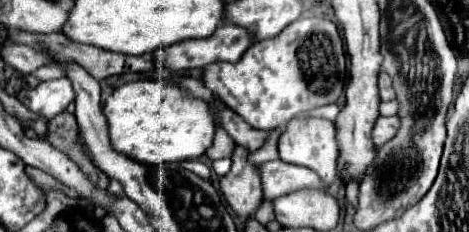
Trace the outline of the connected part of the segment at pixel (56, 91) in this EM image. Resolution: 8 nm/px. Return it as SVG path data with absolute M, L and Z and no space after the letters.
M67 77L53 79L53 81L43 81L35 89L19 91L17 99L33 113L41 115L43 119L53 119L57 113L65 111L67 105L75 99L73 97L73 87Z

